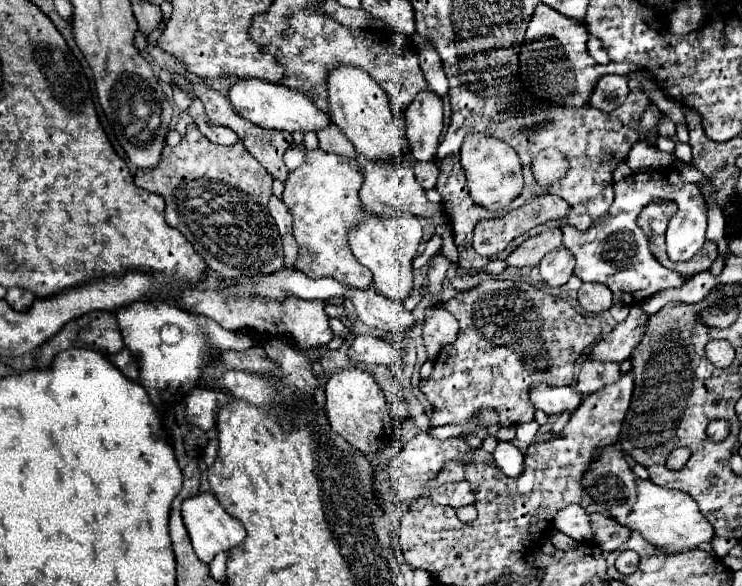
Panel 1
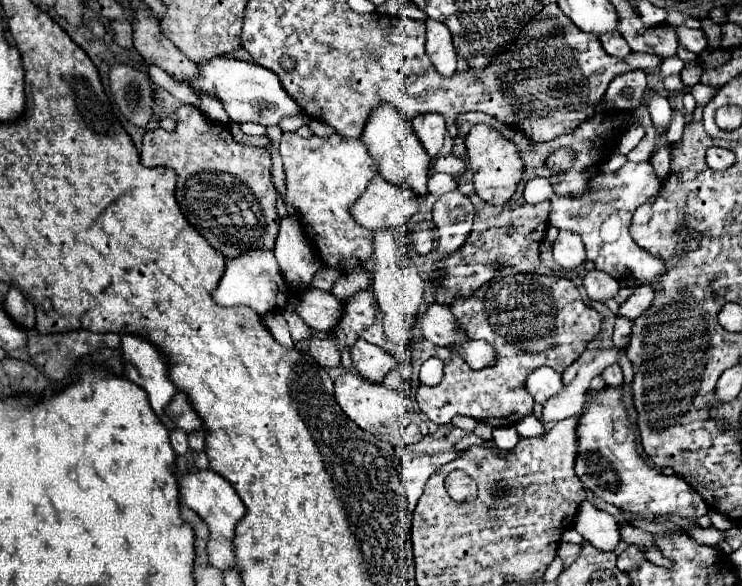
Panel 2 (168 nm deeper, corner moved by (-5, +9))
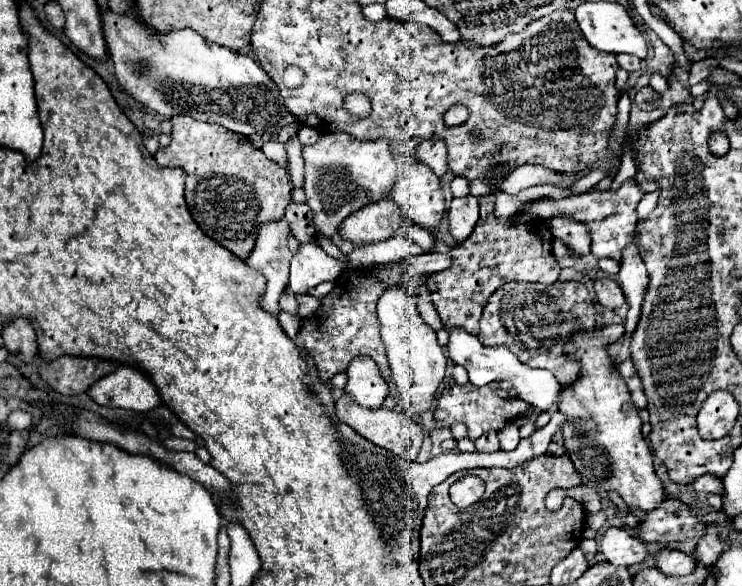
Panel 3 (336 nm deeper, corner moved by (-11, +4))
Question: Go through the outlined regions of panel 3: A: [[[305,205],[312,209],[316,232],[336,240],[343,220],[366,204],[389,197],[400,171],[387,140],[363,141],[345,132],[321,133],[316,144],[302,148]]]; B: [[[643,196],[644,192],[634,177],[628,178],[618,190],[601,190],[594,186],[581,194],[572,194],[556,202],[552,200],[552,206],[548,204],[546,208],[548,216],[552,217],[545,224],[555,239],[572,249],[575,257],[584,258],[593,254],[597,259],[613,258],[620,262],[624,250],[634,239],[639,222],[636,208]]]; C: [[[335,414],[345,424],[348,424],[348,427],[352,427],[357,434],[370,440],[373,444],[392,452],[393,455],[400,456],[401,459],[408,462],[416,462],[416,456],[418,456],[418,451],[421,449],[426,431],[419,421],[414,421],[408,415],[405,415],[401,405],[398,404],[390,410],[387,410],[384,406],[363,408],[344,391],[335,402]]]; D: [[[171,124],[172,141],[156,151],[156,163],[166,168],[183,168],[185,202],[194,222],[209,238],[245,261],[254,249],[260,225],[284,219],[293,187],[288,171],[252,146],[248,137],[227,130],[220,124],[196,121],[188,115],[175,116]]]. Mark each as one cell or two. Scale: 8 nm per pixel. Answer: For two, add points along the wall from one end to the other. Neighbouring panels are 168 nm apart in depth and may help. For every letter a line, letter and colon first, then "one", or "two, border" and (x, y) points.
A: one
B: two, border (552, 217), (556, 216), (580, 221), (587, 229), (591, 253)
C: one
D: one

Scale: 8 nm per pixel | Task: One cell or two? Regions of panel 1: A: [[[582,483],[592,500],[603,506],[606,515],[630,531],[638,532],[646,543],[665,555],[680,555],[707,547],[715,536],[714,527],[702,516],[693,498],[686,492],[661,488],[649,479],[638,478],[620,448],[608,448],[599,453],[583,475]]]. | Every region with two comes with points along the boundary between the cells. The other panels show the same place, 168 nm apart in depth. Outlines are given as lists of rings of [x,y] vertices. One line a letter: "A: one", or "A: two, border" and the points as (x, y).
A: one

